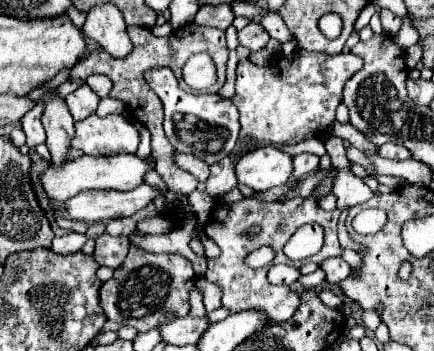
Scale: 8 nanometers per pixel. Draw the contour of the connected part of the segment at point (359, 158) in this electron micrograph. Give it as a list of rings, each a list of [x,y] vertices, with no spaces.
[[[352,145],[347,148],[347,158],[350,162],[363,166],[367,170],[369,176],[376,176],[375,169],[373,168],[373,165],[369,158],[363,152],[353,147]]]

